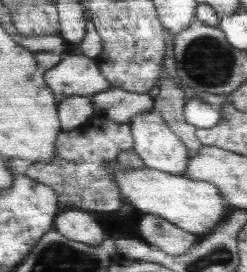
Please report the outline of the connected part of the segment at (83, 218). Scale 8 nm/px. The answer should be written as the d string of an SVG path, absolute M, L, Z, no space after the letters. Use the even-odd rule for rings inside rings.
M68 209L58 213L57 230L71 240L97 246L108 234L92 213L80 209Z

